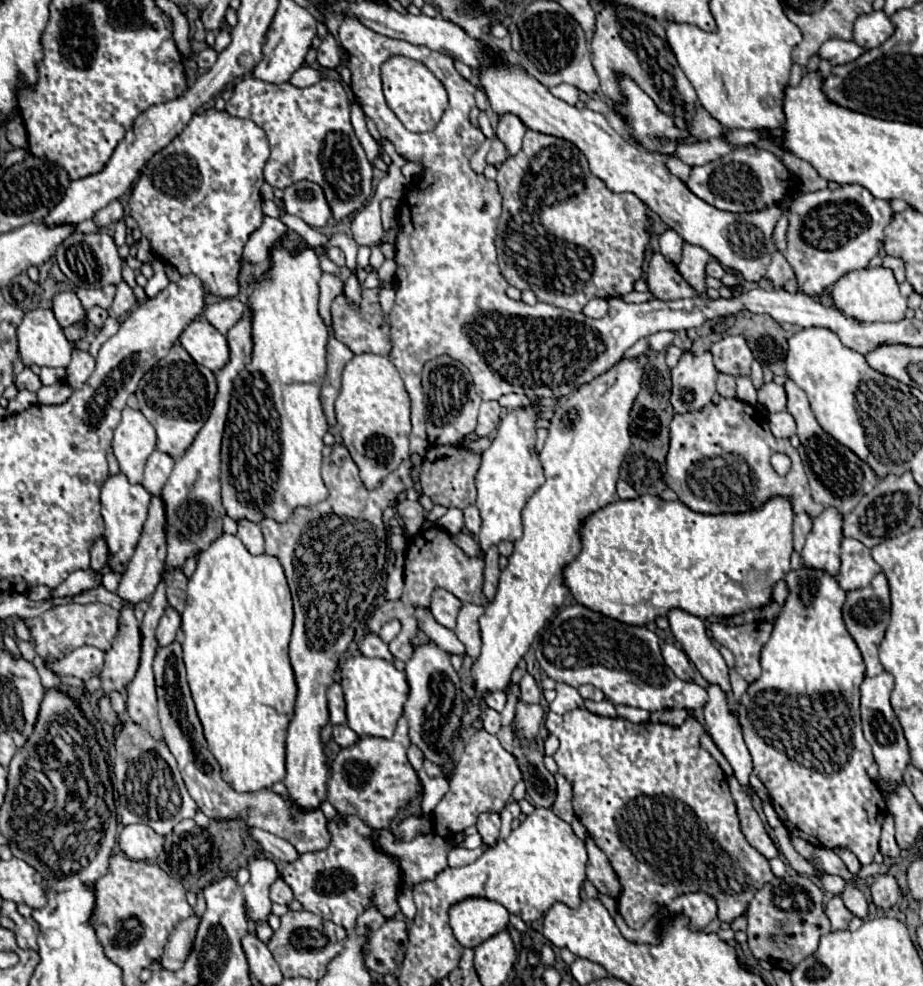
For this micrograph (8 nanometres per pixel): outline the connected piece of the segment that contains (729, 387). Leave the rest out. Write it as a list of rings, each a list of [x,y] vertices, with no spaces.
[[[718,373],[716,389],[718,389],[718,393],[724,395],[724,397],[736,397],[736,383],[734,383],[734,377],[730,377],[730,375],[726,375],[726,373]]]

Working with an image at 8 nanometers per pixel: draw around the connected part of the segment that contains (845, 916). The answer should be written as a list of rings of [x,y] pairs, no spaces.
[[[834,895],[828,903],[826,903],[826,915],[832,923],[834,931],[844,931],[848,929],[848,923],[852,921],[852,913],[846,909],[846,905],[842,903],[842,899],[838,895]]]

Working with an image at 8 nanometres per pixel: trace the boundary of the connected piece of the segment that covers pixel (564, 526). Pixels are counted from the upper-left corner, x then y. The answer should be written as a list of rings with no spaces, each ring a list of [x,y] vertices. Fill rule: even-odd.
[[[638,355],[630,359],[620,359],[614,367],[610,367],[602,377],[578,387],[570,397],[566,397],[562,409],[556,411],[556,417],[550,425],[550,435],[540,451],[540,463],[544,467],[546,483],[530,497],[524,507],[524,537],[514,543],[514,553],[508,559],[508,567],[500,575],[500,585],[496,597],[488,603],[484,615],[480,617],[480,635],[482,635],[482,653],[472,663],[472,679],[474,679],[474,697],[468,701],[466,713],[458,723],[458,737],[464,731],[472,729],[478,717],[482,715],[484,699],[488,691],[506,691],[510,685],[510,675],[530,649],[534,637],[544,627],[544,623],[554,615],[558,605],[564,603],[568,589],[562,583],[562,567],[568,565],[580,553],[580,523],[596,509],[618,499],[616,484],[619,479],[622,459],[630,449],[630,411],[640,393],[640,385],[644,379],[644,367],[648,365],[648,355]],[[574,409],[576,417],[564,423],[564,417]]]

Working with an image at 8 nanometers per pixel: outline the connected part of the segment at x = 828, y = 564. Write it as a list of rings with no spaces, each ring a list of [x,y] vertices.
[[[826,507],[812,525],[812,531],[802,549],[802,561],[808,567],[824,569],[836,575],[840,569],[840,543],[842,543],[844,515],[834,507]]]

